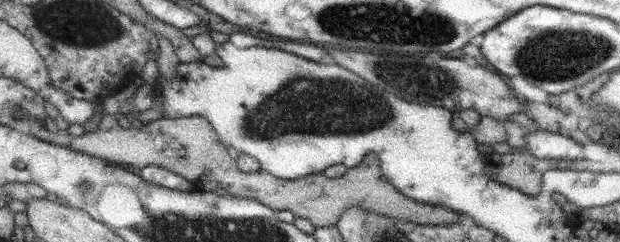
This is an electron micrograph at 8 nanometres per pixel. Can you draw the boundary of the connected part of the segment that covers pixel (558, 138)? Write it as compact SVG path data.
M540 129L534 133L528 133L526 143L525 149L538 159L568 159L568 161L584 159L582 145L560 133Z

